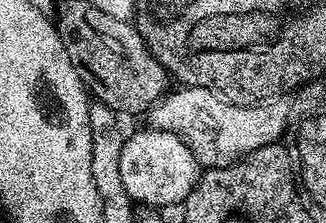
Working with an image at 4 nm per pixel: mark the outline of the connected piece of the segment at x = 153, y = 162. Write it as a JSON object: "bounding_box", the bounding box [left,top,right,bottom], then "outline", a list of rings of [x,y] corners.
{"bounding_box":[120,126,198,206],"outline":[[[145,126],[141,132],[129,135],[122,146],[120,155],[120,169],[122,170],[122,186],[126,186],[126,194],[140,206],[163,206],[165,204],[178,204],[183,202],[192,189],[198,184],[198,171],[196,172],[197,153],[190,147],[187,139],[168,132],[164,128]]]}

